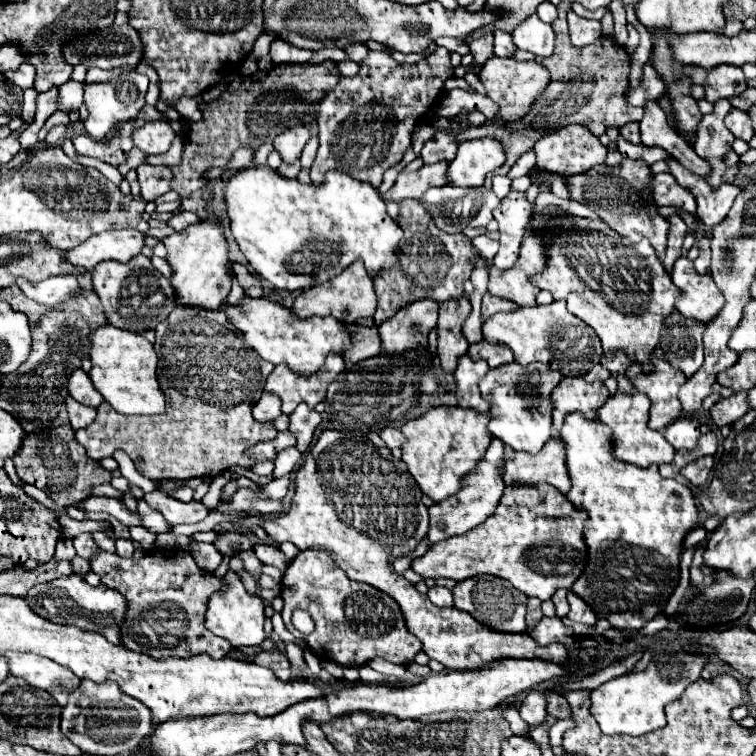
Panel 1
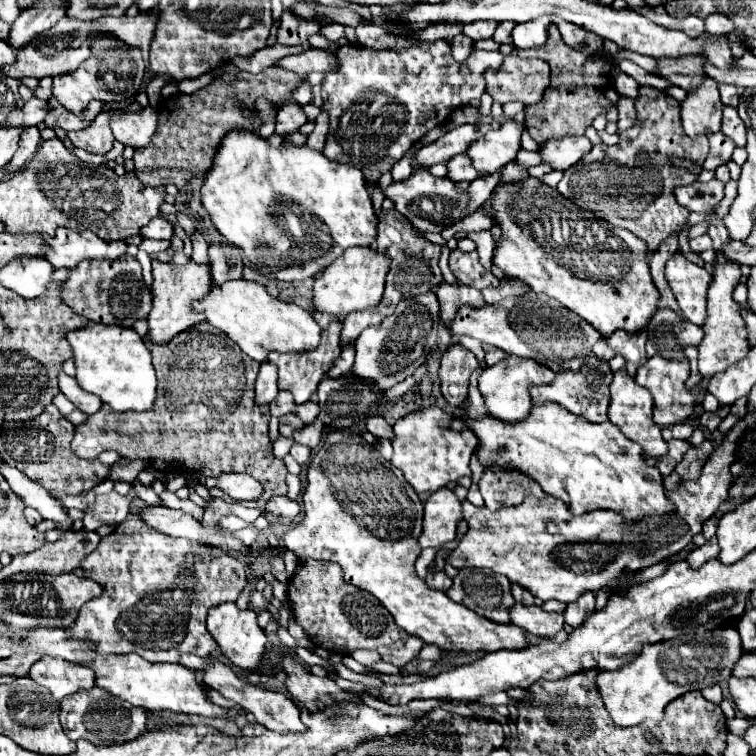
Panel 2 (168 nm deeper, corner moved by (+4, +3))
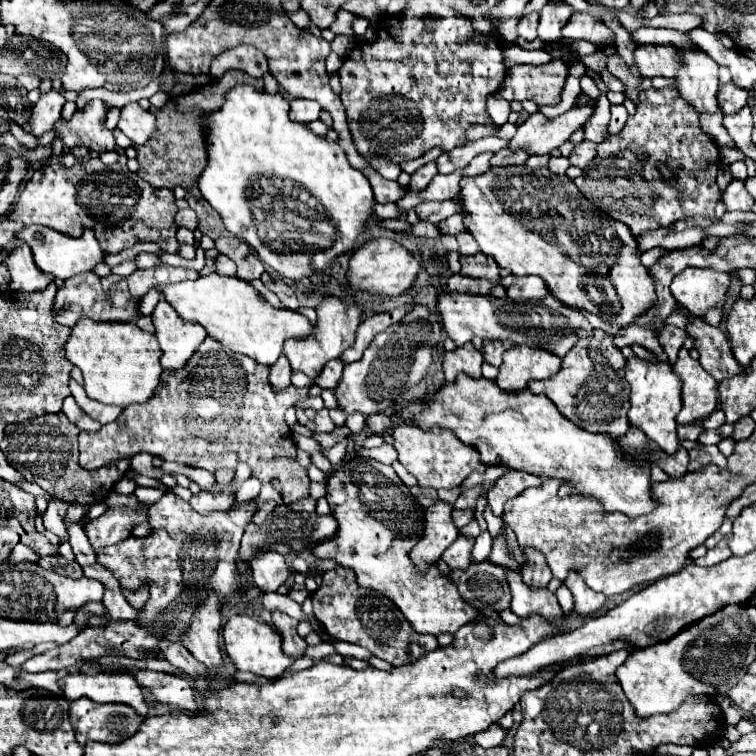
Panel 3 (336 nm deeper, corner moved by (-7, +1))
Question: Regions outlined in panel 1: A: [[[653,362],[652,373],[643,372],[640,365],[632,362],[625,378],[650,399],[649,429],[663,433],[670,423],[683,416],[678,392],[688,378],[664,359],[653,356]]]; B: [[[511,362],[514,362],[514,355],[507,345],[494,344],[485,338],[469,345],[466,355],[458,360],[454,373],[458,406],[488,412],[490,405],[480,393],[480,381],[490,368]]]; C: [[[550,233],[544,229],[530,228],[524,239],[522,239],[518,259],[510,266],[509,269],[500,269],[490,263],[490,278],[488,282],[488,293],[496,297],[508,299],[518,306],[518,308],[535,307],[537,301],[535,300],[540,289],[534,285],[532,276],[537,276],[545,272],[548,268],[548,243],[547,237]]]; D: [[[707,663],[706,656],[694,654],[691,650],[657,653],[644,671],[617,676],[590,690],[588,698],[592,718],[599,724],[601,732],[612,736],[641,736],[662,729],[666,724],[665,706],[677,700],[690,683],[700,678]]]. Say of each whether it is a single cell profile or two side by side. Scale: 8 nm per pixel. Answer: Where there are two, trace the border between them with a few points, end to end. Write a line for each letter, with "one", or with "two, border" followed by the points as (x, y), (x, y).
A: one
B: two, border (466, 353), (473, 360), (483, 359), (489, 368)
C: one
D: one

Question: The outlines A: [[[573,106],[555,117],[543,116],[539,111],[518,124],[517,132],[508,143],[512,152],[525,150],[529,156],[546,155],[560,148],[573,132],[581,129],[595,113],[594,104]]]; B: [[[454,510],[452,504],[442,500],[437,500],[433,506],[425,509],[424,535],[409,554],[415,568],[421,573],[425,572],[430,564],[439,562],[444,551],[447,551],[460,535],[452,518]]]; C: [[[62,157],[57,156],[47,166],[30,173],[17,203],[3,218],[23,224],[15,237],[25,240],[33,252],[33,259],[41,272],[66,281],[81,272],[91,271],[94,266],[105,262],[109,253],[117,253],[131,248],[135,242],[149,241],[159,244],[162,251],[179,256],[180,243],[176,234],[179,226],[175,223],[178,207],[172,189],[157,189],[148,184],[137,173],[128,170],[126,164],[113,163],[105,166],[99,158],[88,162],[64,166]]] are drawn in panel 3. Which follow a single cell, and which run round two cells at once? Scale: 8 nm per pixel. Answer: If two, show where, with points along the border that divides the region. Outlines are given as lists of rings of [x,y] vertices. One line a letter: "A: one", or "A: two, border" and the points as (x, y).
A: one
B: one
C: two, border (23, 226), (39, 224), (71, 236), (89, 228), (108, 253)

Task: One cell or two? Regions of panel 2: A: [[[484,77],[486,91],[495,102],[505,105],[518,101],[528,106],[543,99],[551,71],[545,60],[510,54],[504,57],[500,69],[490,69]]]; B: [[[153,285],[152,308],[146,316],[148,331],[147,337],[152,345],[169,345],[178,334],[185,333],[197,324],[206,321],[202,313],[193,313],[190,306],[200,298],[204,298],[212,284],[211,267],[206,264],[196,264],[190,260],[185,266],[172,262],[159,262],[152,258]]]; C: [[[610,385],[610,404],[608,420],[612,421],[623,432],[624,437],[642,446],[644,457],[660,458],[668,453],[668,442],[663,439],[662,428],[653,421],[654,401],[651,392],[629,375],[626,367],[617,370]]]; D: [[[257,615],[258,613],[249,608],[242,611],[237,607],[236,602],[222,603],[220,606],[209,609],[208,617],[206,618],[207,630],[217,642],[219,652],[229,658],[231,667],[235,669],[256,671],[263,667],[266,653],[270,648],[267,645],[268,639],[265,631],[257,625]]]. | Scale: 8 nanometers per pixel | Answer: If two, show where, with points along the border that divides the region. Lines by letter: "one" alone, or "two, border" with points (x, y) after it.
A: one
B: one
C: one
D: one

